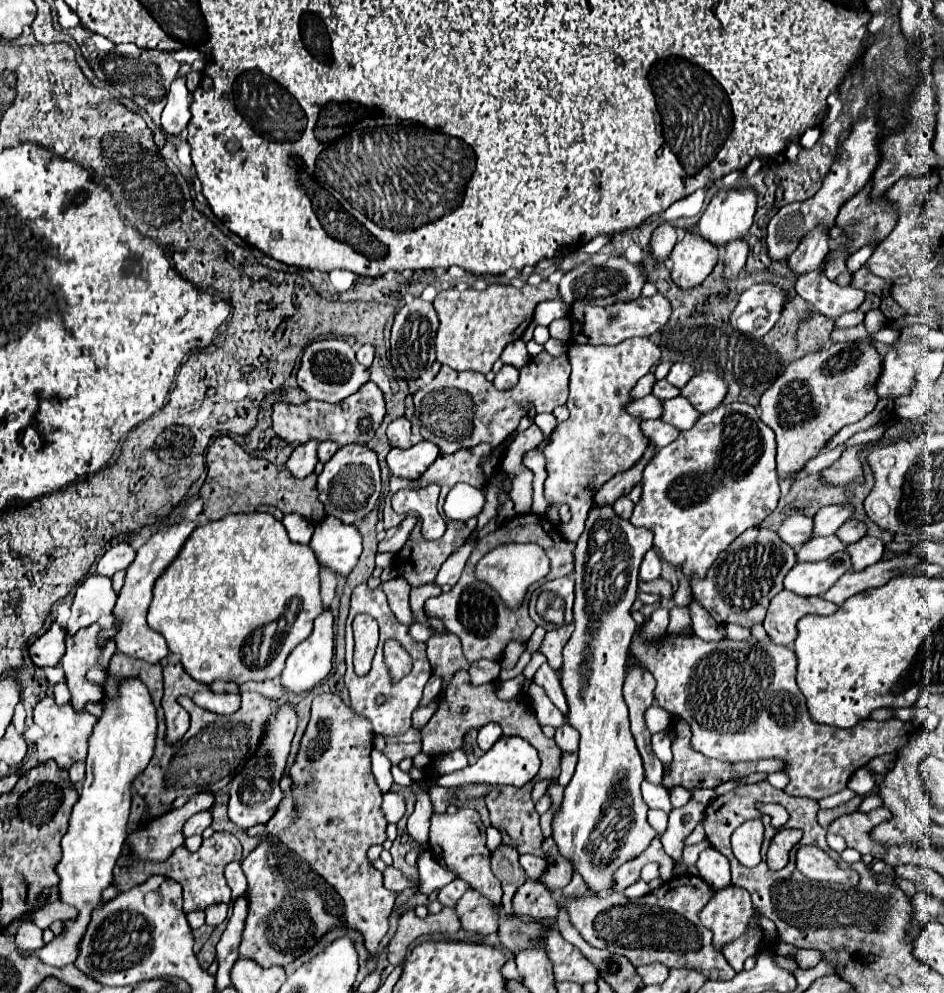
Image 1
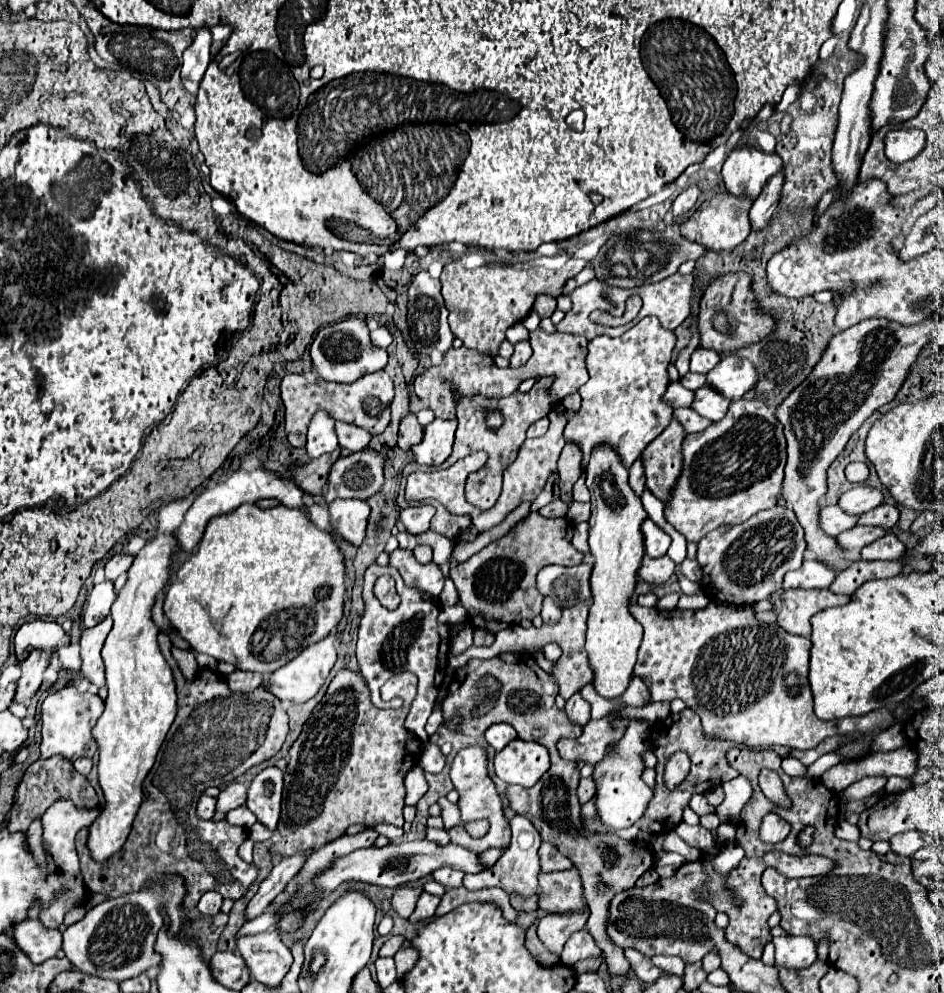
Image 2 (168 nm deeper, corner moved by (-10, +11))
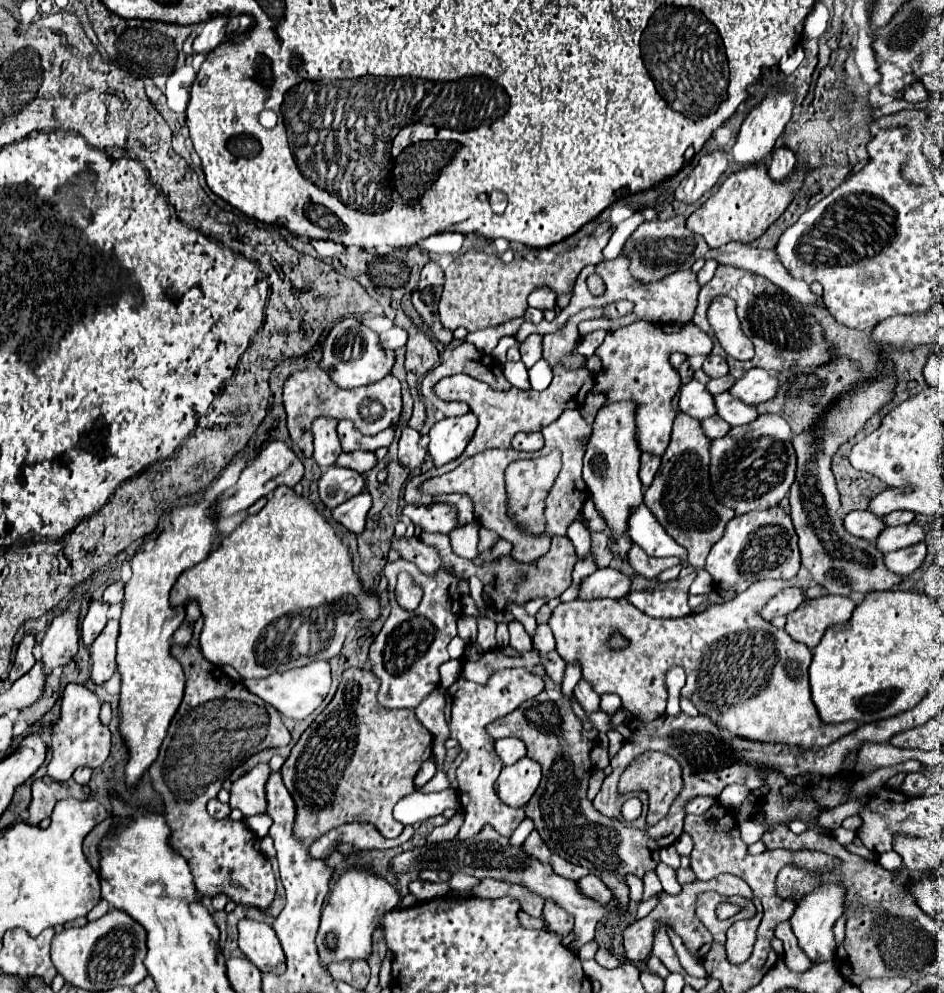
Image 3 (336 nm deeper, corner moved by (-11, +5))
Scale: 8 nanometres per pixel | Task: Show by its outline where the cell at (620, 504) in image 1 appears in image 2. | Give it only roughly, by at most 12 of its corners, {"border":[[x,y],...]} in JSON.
{"border":[[642,463],[630,467],[630,487],[636,495],[644,491]]}

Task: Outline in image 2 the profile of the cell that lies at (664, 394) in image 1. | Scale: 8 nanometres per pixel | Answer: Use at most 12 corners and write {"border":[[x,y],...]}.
{"border":[[686,373],[680,383],[686,389],[706,385],[706,375]]}

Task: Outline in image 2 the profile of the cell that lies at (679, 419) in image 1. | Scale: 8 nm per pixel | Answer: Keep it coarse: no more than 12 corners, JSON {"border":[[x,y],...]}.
{"border":[[704,385],[690,409],[710,421],[726,415],[730,399]]}

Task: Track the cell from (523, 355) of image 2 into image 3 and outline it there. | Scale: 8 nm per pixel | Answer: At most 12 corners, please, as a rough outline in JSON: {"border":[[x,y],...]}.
{"border":[[529,335],[519,345],[521,361],[531,369],[543,357],[543,335]]}

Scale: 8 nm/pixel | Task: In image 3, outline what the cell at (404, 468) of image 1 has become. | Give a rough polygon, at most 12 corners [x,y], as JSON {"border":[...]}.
{"border":[[445,417],[429,431],[429,453],[439,467],[469,445],[477,417]]}

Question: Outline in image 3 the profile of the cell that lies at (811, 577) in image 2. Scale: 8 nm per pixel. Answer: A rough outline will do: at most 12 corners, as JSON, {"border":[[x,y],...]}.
{"border":[[783,589],[765,603],[765,621],[795,611],[803,603],[801,589]]}

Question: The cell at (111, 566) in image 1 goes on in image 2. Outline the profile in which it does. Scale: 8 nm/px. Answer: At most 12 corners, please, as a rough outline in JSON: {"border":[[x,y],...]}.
{"border":[[116,553],[104,565],[106,579],[116,581],[130,569],[134,555]]}

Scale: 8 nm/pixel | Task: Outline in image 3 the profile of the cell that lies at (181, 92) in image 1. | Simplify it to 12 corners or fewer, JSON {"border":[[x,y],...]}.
{"border":[[223,15],[209,19],[193,43],[205,55],[225,39]]}

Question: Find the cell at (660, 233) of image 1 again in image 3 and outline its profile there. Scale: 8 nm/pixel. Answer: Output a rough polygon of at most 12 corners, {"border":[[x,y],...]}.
{"border":[[725,151],[699,159],[675,197],[695,203],[727,169]]}

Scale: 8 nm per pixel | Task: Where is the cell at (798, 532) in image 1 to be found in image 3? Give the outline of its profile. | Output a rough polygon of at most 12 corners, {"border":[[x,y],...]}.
{"border":[[851,511],[843,523],[851,535],[875,541],[887,529],[871,511]]}

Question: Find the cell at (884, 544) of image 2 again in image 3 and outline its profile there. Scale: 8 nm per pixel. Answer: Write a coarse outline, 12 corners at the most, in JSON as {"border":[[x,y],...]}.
{"border":[[927,543],[885,553],[887,569],[911,575],[927,557]]}

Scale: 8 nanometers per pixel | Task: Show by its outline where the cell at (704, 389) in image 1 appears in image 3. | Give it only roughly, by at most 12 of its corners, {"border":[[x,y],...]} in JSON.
{"border":[[751,369],[729,393],[759,405],[775,399],[777,373]]}

